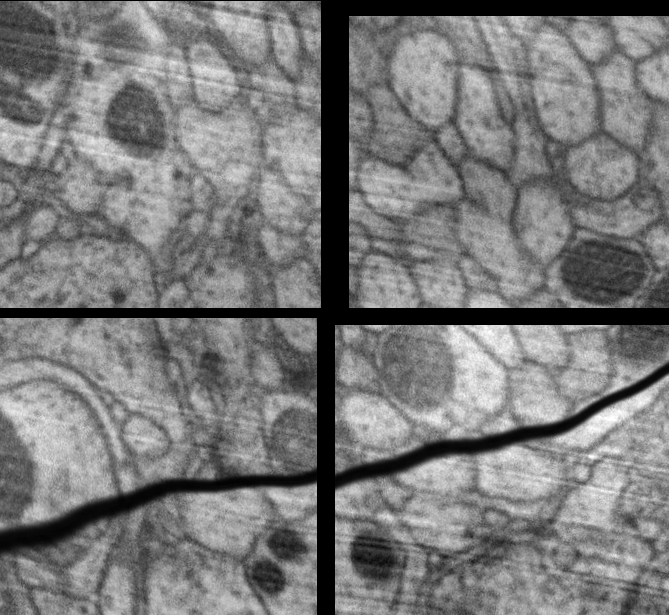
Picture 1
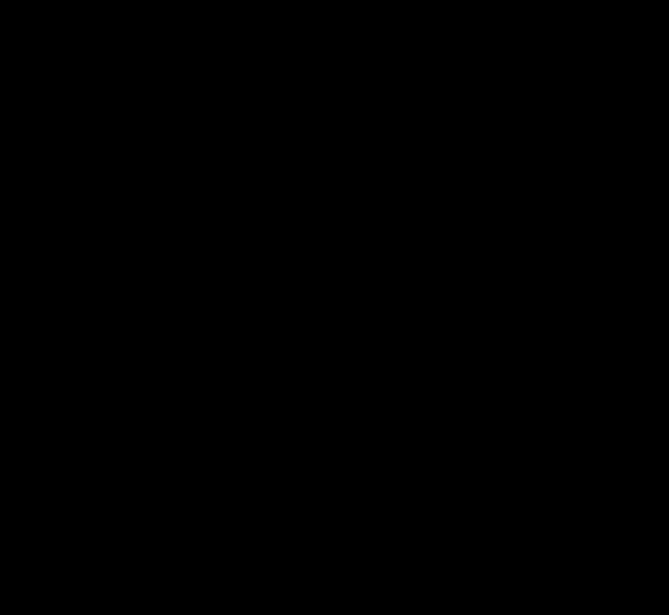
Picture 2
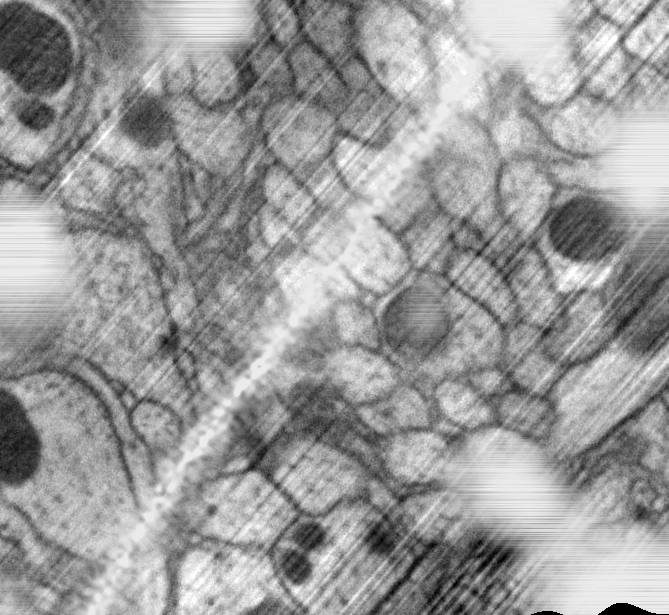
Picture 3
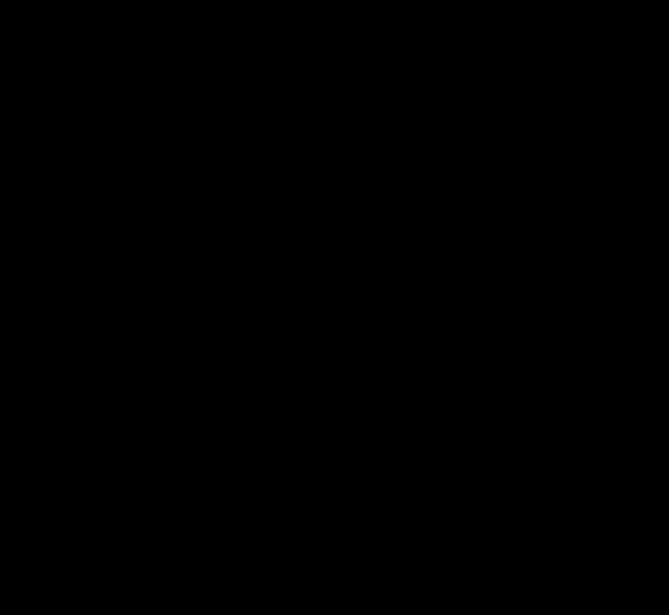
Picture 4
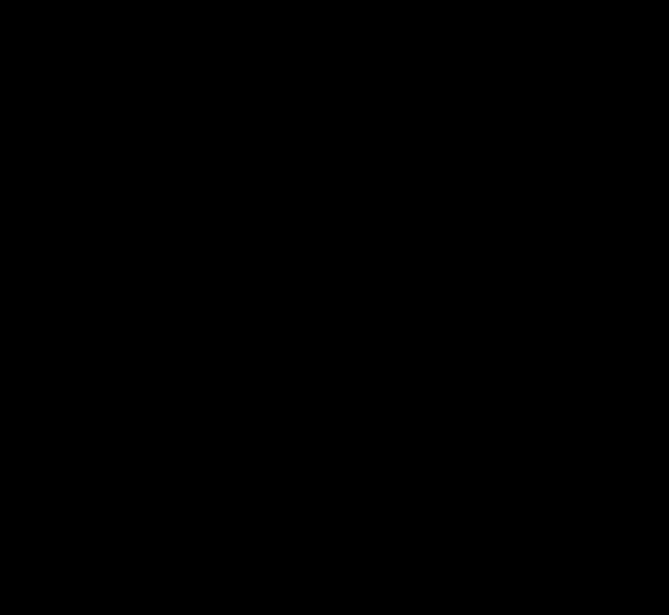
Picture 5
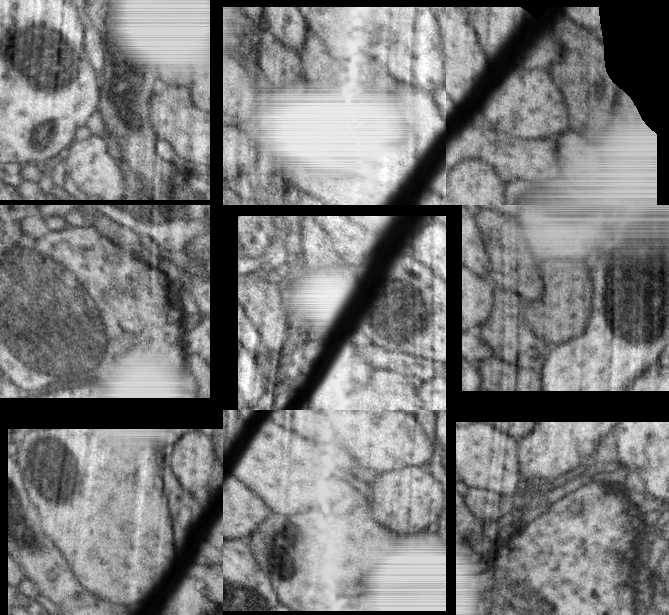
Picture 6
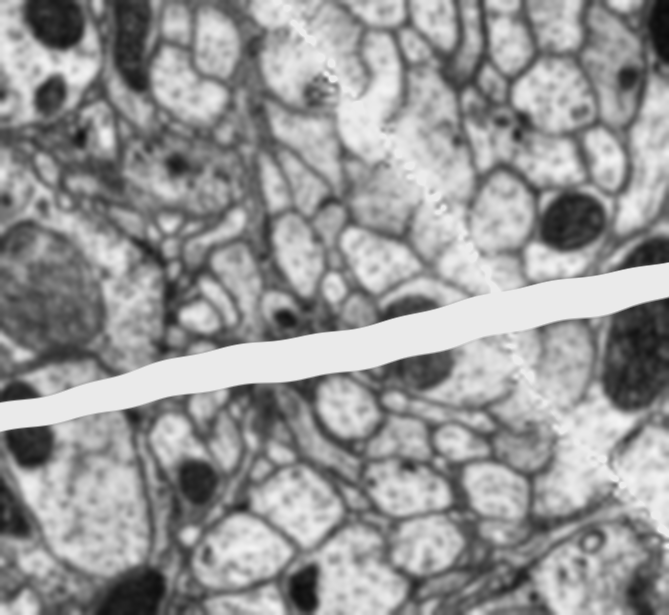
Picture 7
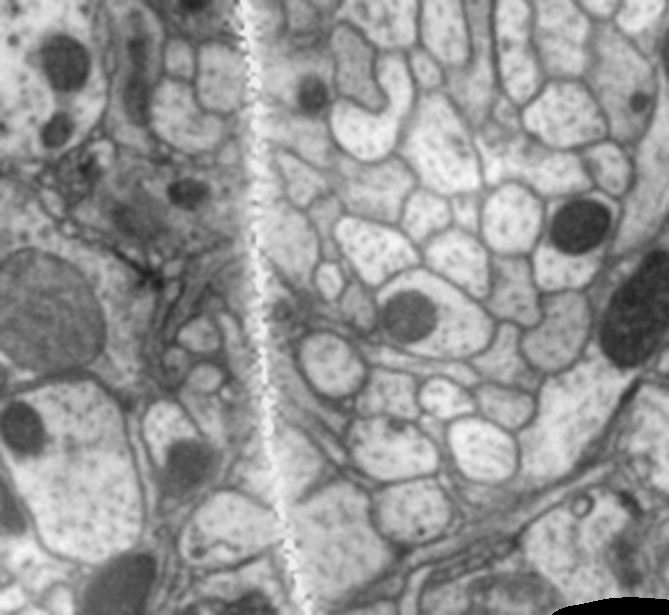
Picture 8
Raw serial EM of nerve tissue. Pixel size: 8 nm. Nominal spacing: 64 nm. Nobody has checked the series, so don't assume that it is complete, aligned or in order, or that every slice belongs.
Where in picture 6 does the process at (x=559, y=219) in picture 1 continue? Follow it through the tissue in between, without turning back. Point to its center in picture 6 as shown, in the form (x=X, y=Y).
(x=475, y=198)

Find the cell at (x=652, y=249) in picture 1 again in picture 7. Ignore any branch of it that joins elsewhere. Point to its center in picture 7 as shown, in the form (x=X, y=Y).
(x=607, y=164)

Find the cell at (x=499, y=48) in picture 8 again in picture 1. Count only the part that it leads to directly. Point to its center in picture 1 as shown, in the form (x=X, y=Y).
(x=566, y=95)

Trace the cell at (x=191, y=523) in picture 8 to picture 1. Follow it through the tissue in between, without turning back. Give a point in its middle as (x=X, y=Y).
(x=225, y=515)

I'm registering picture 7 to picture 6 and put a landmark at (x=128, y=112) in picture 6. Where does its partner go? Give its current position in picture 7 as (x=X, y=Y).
(x=129, y=74)

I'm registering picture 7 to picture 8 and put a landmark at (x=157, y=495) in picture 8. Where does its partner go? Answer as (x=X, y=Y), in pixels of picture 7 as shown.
(x=167, y=511)

